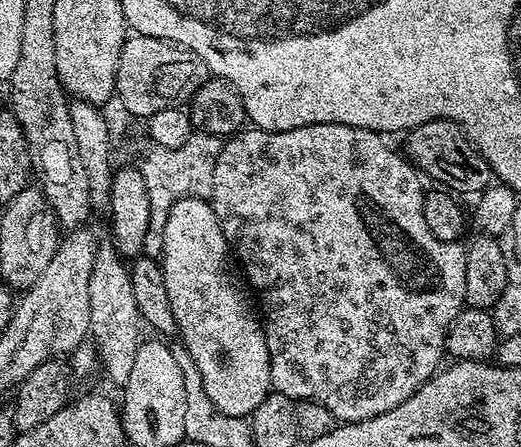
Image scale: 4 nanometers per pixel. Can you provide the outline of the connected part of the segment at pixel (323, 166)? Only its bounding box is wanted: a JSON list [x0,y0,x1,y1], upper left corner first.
[209,124,466,424]

